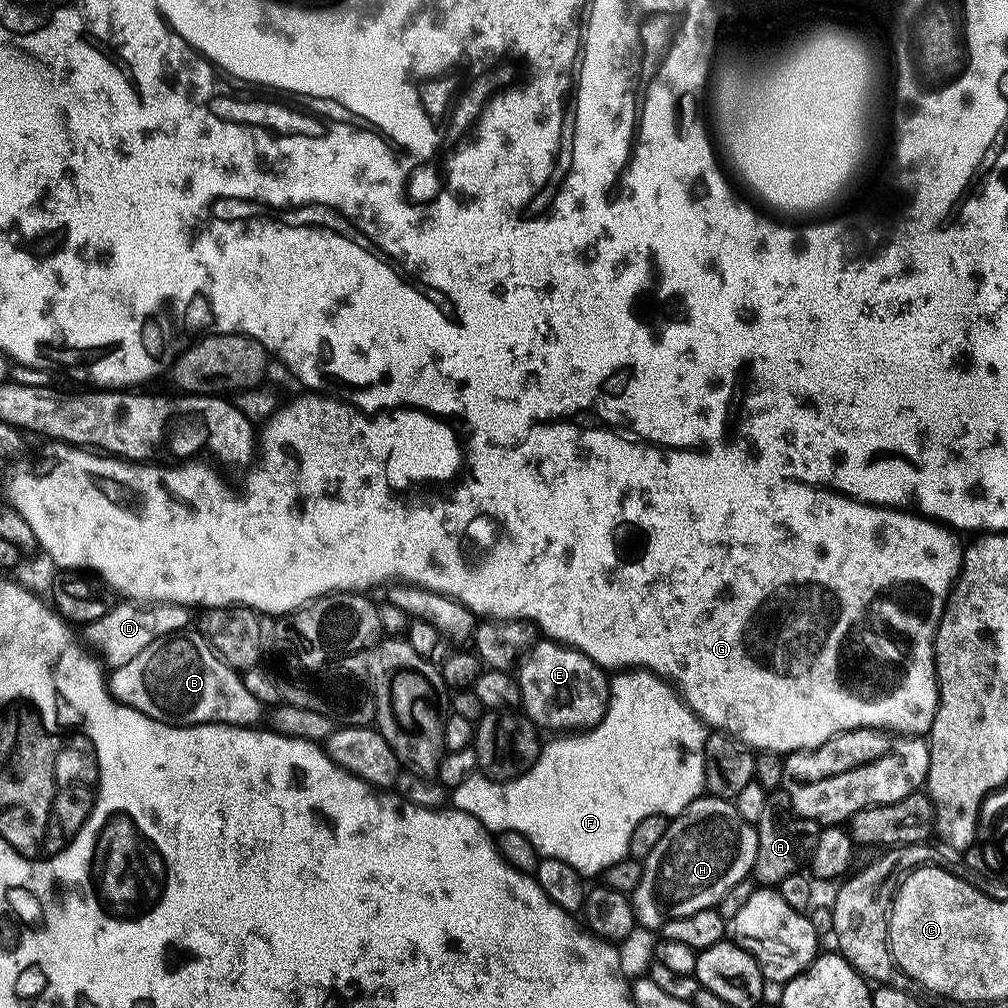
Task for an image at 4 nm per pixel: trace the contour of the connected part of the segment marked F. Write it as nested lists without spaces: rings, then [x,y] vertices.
[[[620,670],[611,677],[608,686],[608,709],[604,711],[597,724],[593,724],[587,730],[577,731],[575,734],[560,734],[557,740],[552,740],[543,745],[540,756],[534,762],[534,766],[528,772],[522,773],[514,780],[502,780],[497,782],[493,777],[483,774],[474,774],[466,778],[458,787],[451,789],[451,807],[462,810],[474,818],[480,820],[483,828],[487,828],[489,833],[497,832],[517,832],[527,838],[537,850],[541,857],[550,860],[561,860],[566,862],[566,866],[574,866],[574,870],[579,872],[581,877],[599,877],[614,862],[625,859],[628,856],[630,846],[630,834],[634,834],[634,826],[642,822],[642,818],[651,816],[667,816],[669,818],[677,816],[680,812],[690,806],[698,797],[705,795],[704,786],[704,747],[708,741],[709,729],[703,720],[684,703],[679,692],[669,681],[662,676],[657,676],[655,672],[647,670]]]

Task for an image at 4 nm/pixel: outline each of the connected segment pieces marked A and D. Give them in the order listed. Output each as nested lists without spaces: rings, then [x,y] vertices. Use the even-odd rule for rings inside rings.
[[[772,790],[768,793],[766,810],[762,813],[760,823],[755,825],[755,830],[758,834],[755,879],[764,886],[778,886],[782,882],[782,878],[801,871],[811,861],[821,825],[798,814],[798,810],[794,810],[788,792]]]
[[[165,600],[159,602],[117,602],[110,611],[102,614],[93,624],[87,625],[87,641],[104,654],[103,659],[112,668],[122,666],[135,658],[141,650],[146,650],[150,642],[162,639],[163,636],[175,636],[177,632],[183,632],[193,623],[189,605],[171,604]]]

